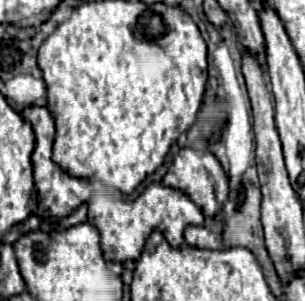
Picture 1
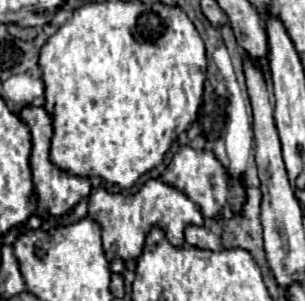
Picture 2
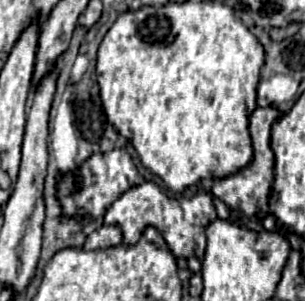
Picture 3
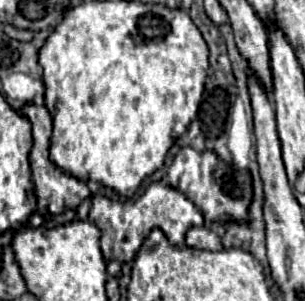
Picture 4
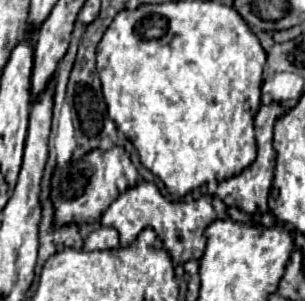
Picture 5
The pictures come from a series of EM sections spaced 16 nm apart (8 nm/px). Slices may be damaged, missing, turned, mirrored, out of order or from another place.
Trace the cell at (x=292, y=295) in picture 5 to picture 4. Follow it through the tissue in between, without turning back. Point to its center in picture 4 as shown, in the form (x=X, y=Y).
(x=10, y=284)

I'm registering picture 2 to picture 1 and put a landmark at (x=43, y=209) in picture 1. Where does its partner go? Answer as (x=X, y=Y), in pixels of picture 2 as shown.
(x=43, y=210)

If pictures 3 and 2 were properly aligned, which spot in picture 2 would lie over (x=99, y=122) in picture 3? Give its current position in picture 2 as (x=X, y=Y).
(x=204, y=117)

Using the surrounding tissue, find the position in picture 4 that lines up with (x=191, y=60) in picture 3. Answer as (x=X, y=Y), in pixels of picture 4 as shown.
(x=114, y=59)

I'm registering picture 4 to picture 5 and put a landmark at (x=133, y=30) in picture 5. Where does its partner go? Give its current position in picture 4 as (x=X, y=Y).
(x=171, y=30)

